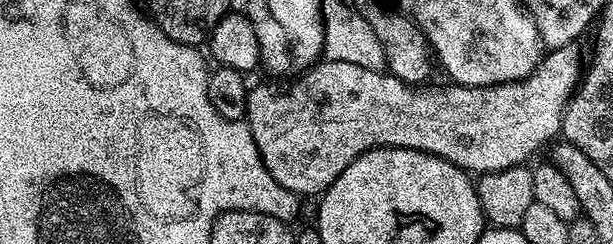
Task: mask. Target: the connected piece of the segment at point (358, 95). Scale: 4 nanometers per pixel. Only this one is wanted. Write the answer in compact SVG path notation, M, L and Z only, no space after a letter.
M572 43L565 44L559 48L549 49L536 66L536 70L532 70L532 74L528 74L524 79L516 82L493 84L487 88L469 88L463 84L455 84L453 82L447 83L447 88L415 86L406 84L400 78L391 76L389 71L386 70L352 66L352 62L323 59L321 62L315 63L305 74L299 75L293 81L295 84L291 88L284 89L283 92L278 92L278 88L274 84L258 84L255 88L253 85L249 89L246 98L244 119L250 125L252 138L260 150L260 158L268 170L268 174L272 174L272 178L276 178L276 182L280 182L280 186L284 186L284 190L295 192L300 198L306 198L306 196L314 196L313 198L321 197L322 193L328 190L328 186L332 186L332 182L336 182L336 178L340 178L340 174L344 170L348 170L348 166L352 166L352 162L357 156L363 156L365 152L370 152L373 148L415 148L421 152L427 152L433 156L451 160L455 166L470 174L499 172L500 170L508 170L509 168L525 165L529 156L536 155L542 147L545 149L555 139L553 136L557 137L561 133L562 113L566 111L566 105L569 104L575 90L578 89L584 71L584 60L583 57L582 60L578 57L578 47L577 43Z

